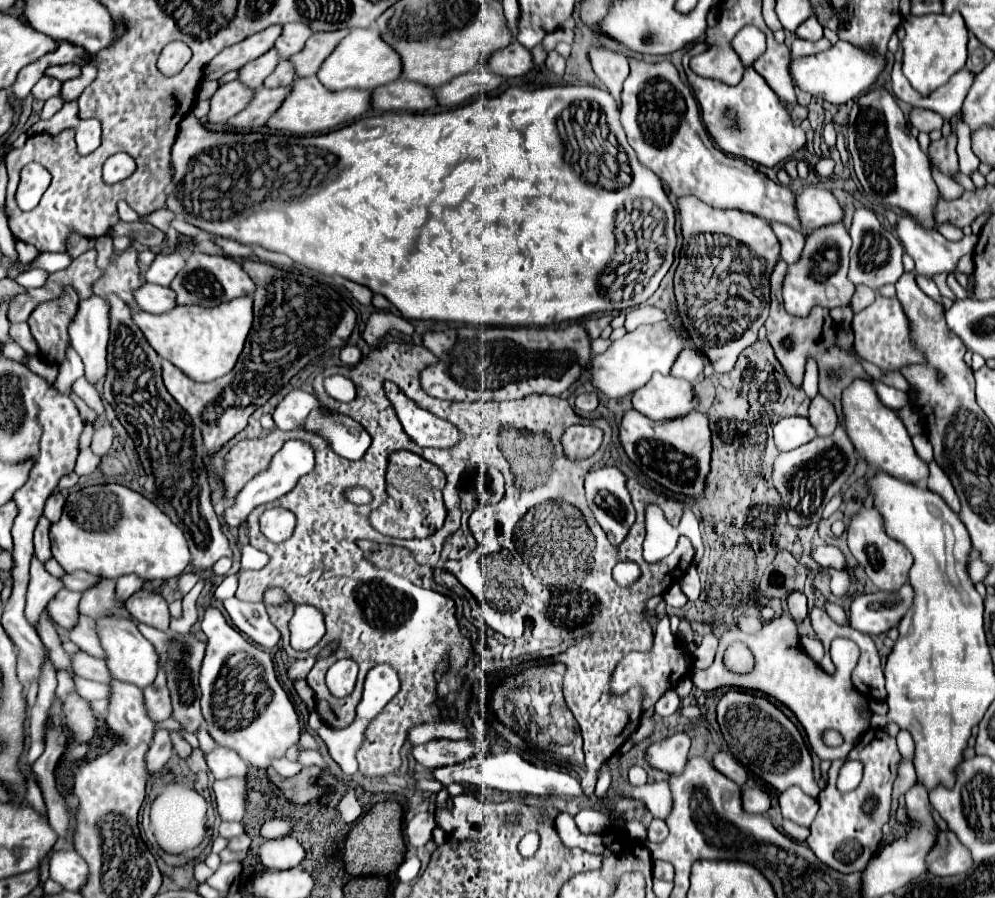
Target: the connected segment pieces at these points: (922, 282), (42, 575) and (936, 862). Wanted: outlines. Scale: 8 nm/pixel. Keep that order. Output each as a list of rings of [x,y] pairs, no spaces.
[[[916,273],[916,283],[918,283],[918,287],[920,287],[920,289],[930,297],[930,299],[934,299],[936,303],[940,303],[940,301],[942,301],[940,291],[938,291],[936,283],[934,283],[930,277],[922,277],[922,275],[918,275],[918,273]]]
[[[34,557],[30,563],[30,585],[28,585],[28,597],[26,597],[26,609],[24,615],[32,623],[32,627],[38,627],[40,613],[46,607],[46,601],[54,597],[56,591],[62,589],[62,583],[58,583],[56,577],[52,577],[44,565]]]
[[[938,829],[934,845],[926,857],[926,867],[928,867],[928,873],[936,877],[948,877],[970,869],[972,859],[952,831]]]

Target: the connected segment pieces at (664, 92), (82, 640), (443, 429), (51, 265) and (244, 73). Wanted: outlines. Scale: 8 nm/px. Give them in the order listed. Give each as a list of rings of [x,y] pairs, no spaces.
[[[630,59],[630,75],[624,81],[622,91],[620,123],[640,163],[658,175],[668,193],[676,197],[694,195],[712,207],[736,207],[766,221],[780,221],[806,233],[800,227],[794,193],[788,187],[776,185],[744,159],[726,155],[714,145],[702,125],[700,108],[690,87],[680,81],[678,71],[670,61],[644,63]]]
[[[78,615],[78,621],[74,629],[70,629],[70,639],[84,651],[94,657],[104,657],[104,651],[100,647],[98,635],[96,635],[96,621],[86,615]]]
[[[384,381],[384,391],[396,409],[396,417],[400,419],[404,431],[418,445],[450,449],[462,439],[462,433],[454,425],[412,403],[412,399],[406,397],[394,381]]]
[[[40,253],[38,255],[38,261],[34,261],[34,265],[30,265],[32,269],[44,269],[48,273],[54,273],[54,271],[60,271],[60,269],[66,269],[70,265],[70,257],[68,253]]]
[[[270,49],[268,53],[264,53],[262,57],[246,63],[242,69],[238,69],[238,81],[242,81],[242,85],[250,87],[250,89],[260,89],[264,79],[274,71],[274,67],[278,65],[278,53],[276,49]]]

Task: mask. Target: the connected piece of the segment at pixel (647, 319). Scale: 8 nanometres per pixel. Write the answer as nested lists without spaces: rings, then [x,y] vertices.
[[[650,305],[632,307],[632,309],[626,313],[626,323],[624,323],[624,327],[626,327],[628,331],[632,331],[632,329],[636,329],[636,327],[642,325],[642,323],[654,323],[654,313],[660,315],[660,311],[654,309],[654,307],[650,307]]]

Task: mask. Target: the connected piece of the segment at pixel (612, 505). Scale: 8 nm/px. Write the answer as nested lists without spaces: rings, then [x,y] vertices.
[[[616,467],[592,469],[586,475],[586,501],[588,501],[588,507],[592,509],[596,521],[600,523],[600,527],[608,535],[608,541],[618,545],[626,537],[626,533],[630,531],[630,527],[634,523],[634,507],[630,501],[630,493],[626,489],[624,473]]]

